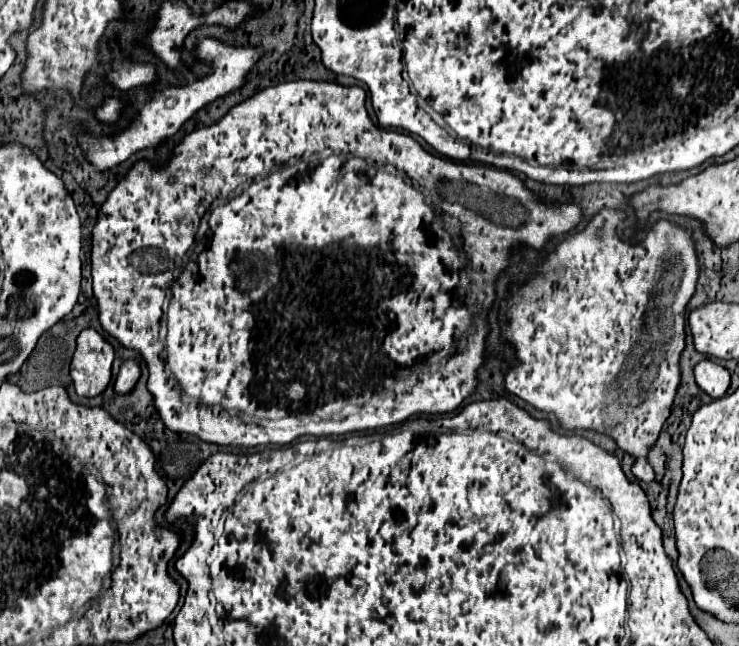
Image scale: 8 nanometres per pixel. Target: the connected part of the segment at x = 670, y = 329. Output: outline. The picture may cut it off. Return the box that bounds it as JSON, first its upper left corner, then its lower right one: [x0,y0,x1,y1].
[499,209,698,483]

